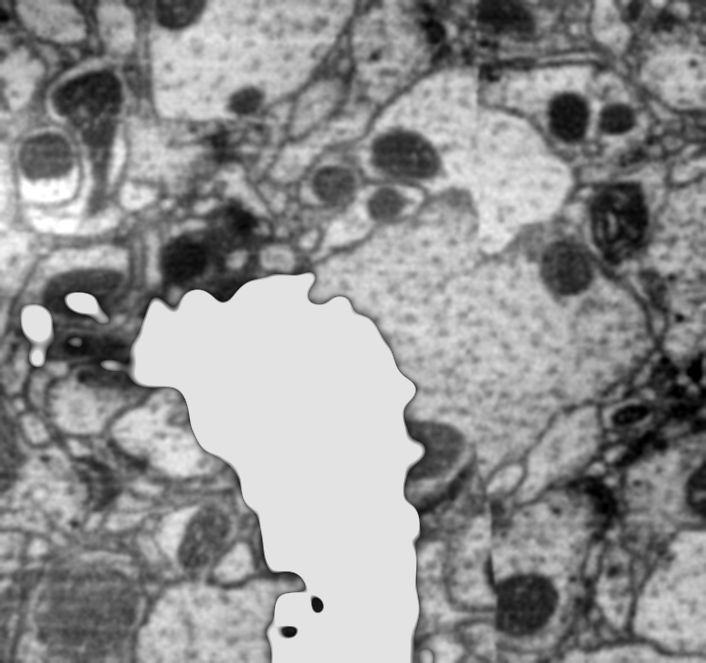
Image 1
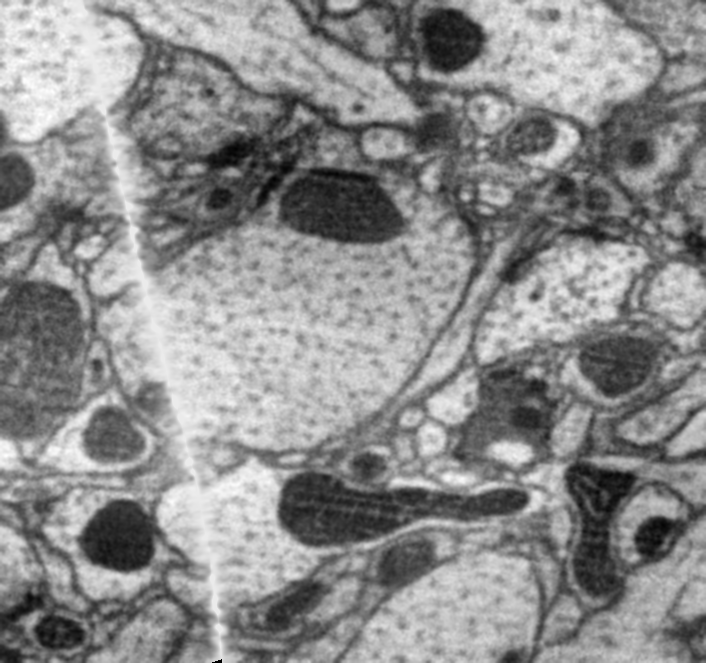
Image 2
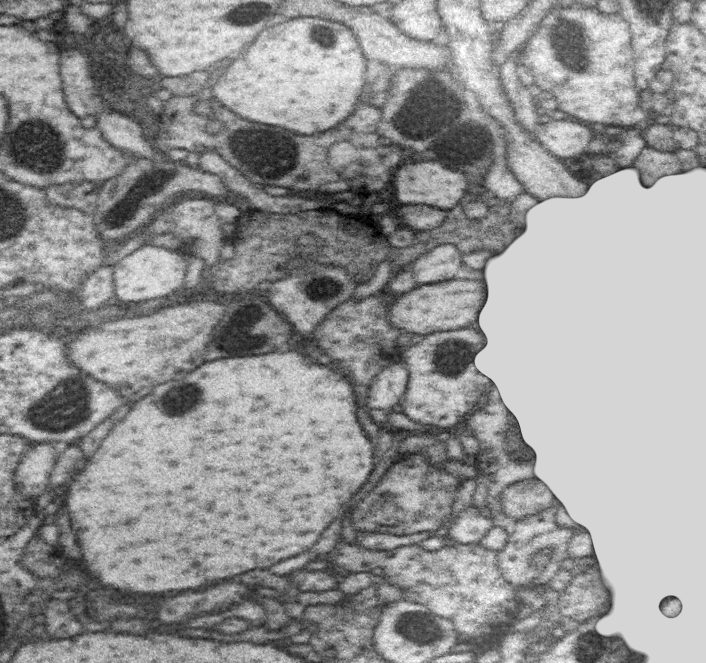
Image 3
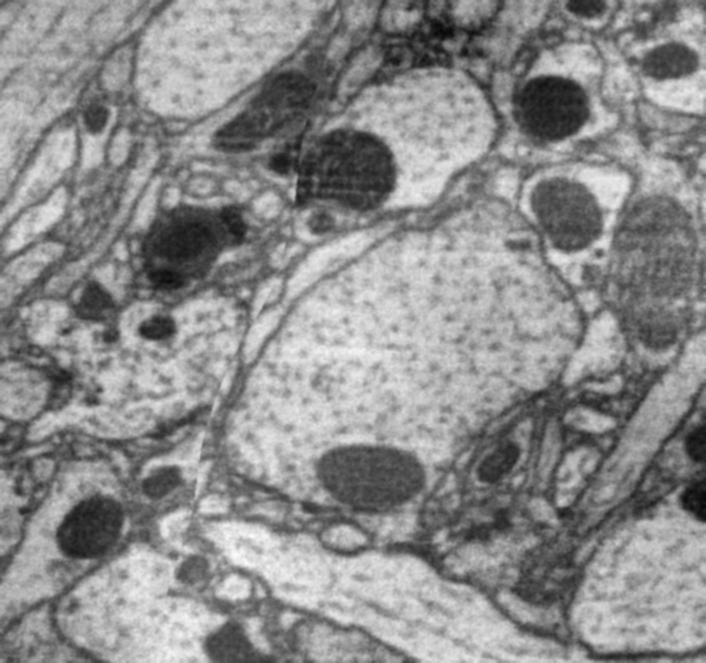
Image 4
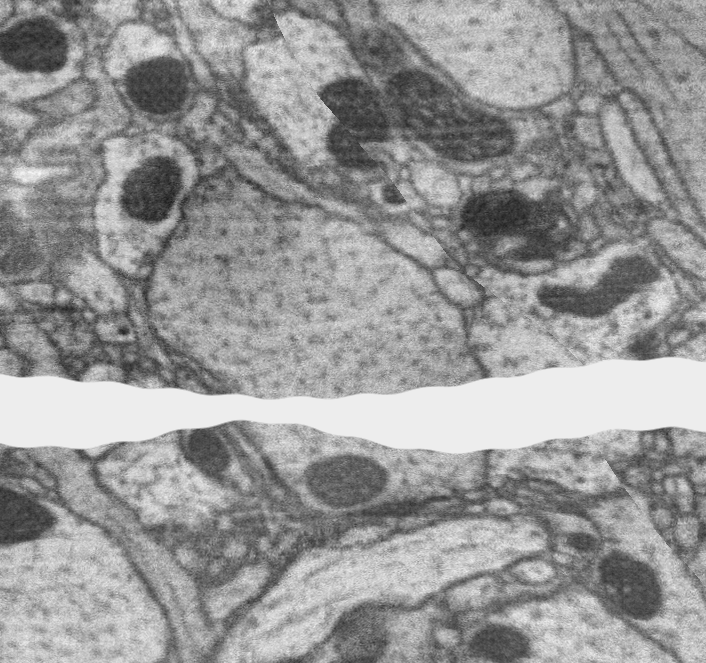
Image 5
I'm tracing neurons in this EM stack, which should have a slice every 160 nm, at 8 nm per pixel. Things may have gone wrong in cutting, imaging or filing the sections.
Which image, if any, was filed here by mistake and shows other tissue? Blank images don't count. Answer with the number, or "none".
3

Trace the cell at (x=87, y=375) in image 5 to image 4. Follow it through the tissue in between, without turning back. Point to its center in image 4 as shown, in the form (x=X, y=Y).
(x=580, y=417)

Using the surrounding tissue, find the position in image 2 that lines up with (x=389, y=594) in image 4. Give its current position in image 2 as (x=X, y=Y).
(x=338, y=94)

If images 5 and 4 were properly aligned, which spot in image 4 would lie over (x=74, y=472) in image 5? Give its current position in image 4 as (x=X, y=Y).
(x=637, y=446)

